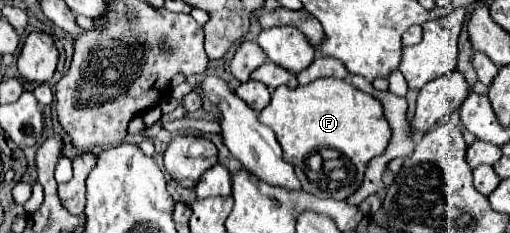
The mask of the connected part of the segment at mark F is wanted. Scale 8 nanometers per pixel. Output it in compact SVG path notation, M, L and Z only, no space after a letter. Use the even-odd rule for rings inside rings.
M322 78L312 84L288 88L280 86L272 92L272 102L258 114L258 120L272 128L286 158L302 184L302 190L318 198L346 200L362 184L362 174L374 156L380 156L390 140L390 124L384 116L382 104L374 102L368 94L358 92L346 80ZM334 150L334 158L324 156L318 172L308 166L308 158L316 152Z

